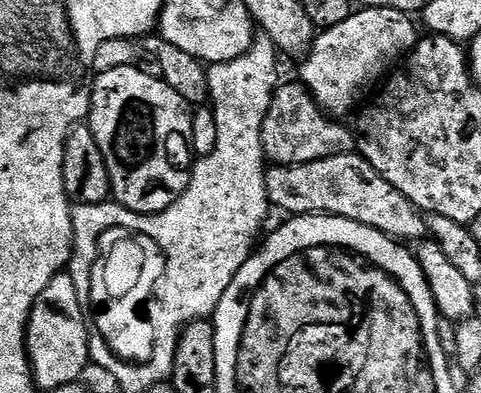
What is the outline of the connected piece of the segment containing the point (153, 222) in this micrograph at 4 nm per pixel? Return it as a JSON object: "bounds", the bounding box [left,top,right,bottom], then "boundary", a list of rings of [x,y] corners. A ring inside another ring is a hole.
{"bounds":[67,35,281,353],"boundary":[[[260,35],[253,40],[250,51],[246,51],[246,55],[242,55],[233,61],[223,61],[208,69],[208,96],[210,98],[210,108],[214,119],[216,120],[216,142],[214,143],[214,151],[210,151],[210,155],[199,158],[193,164],[192,178],[188,184],[188,189],[180,198],[178,198],[172,206],[161,213],[132,213],[128,209],[119,207],[113,208],[111,204],[102,205],[76,205],[72,211],[72,226],[74,227],[74,239],[72,240],[72,259],[68,263],[67,272],[71,273],[74,279],[74,287],[78,287],[78,291],[82,291],[82,299],[87,299],[94,292],[94,272],[95,267],[92,264],[92,257],[96,257],[96,233],[102,232],[107,225],[133,225],[135,229],[144,229],[148,233],[152,233],[152,237],[156,237],[160,241],[164,241],[164,249],[168,249],[168,253],[172,253],[172,289],[178,292],[178,299],[181,301],[181,310],[172,309],[168,313],[160,313],[160,317],[164,317],[165,321],[160,321],[160,333],[152,333],[152,337],[160,337],[160,345],[164,345],[164,349],[160,349],[160,353],[177,353],[177,341],[180,338],[180,331],[191,321],[205,320],[211,318],[218,307],[218,303],[222,299],[222,295],[226,295],[226,287],[230,287],[230,283],[234,279],[234,275],[238,275],[238,271],[246,263],[246,259],[251,257],[257,248],[258,242],[261,240],[262,232],[260,228],[264,225],[264,220],[268,217],[268,209],[270,210],[270,202],[268,200],[268,192],[266,191],[266,158],[264,156],[264,148],[262,147],[262,123],[266,119],[266,111],[270,111],[270,103],[272,96],[276,93],[278,86],[281,84],[280,78],[280,61],[278,50],[275,43],[269,37]]]}

